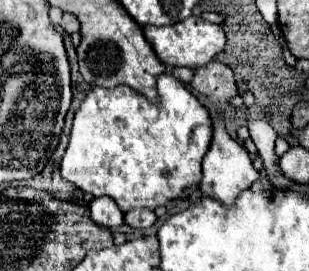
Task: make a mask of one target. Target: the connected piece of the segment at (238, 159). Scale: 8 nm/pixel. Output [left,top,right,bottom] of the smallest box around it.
[200,111,260,205]

